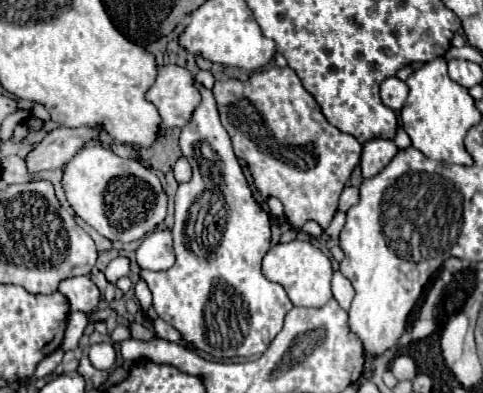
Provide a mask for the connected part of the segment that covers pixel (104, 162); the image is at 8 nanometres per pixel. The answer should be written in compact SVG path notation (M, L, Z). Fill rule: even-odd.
M99 143L81 149L79 155L75 155L65 165L61 185L73 211L111 241L129 243L141 239L145 233L153 231L159 223L163 223L167 213L167 195L157 175L143 163L121 159L111 149ZM125 195L131 195L131 203L135 201L137 205L127 207L123 203ZM125 221L127 225L123 225Z

